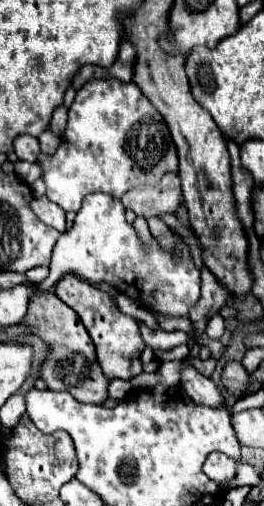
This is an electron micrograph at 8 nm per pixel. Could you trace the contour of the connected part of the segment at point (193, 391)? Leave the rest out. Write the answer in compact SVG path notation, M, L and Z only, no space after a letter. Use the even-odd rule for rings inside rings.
M186 364L182 371L181 385L194 403L208 405L208 407L220 407L220 393L214 387L214 383L208 377L200 375L190 364Z

